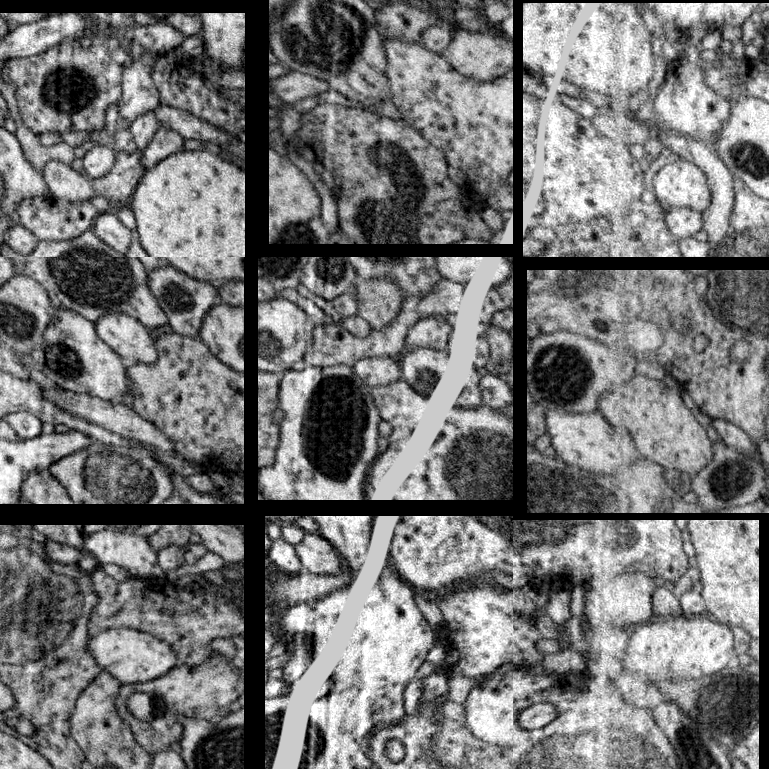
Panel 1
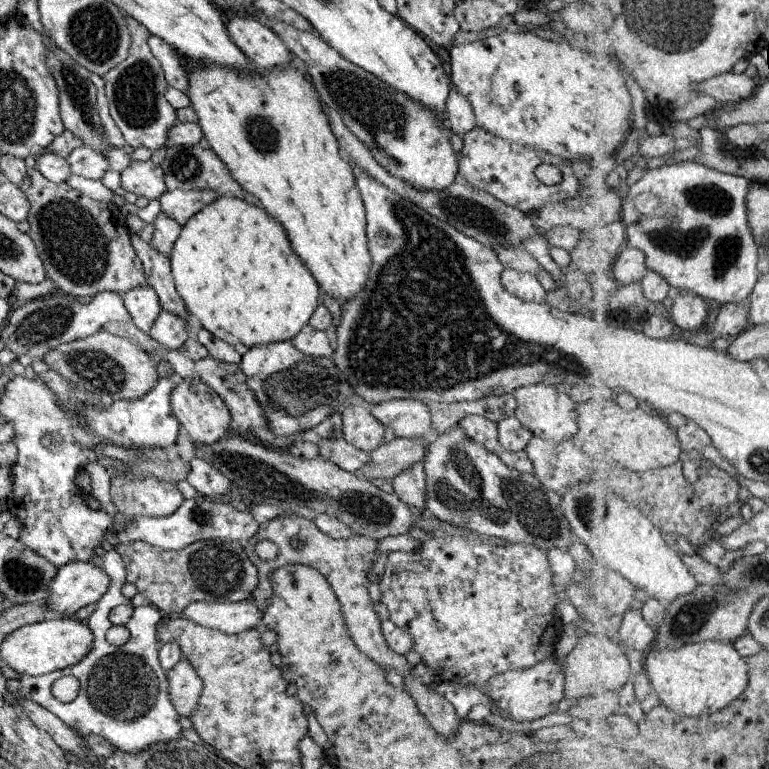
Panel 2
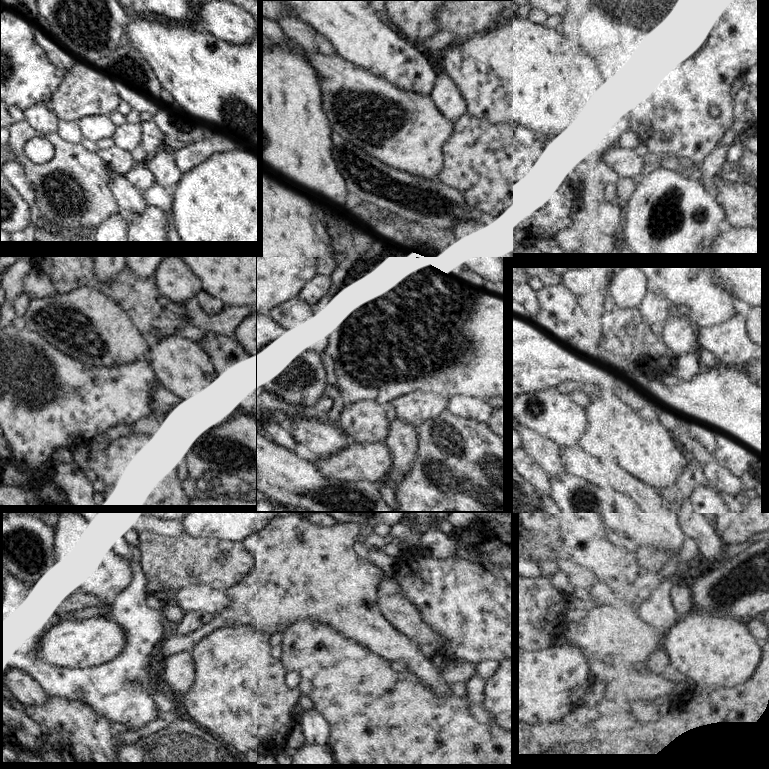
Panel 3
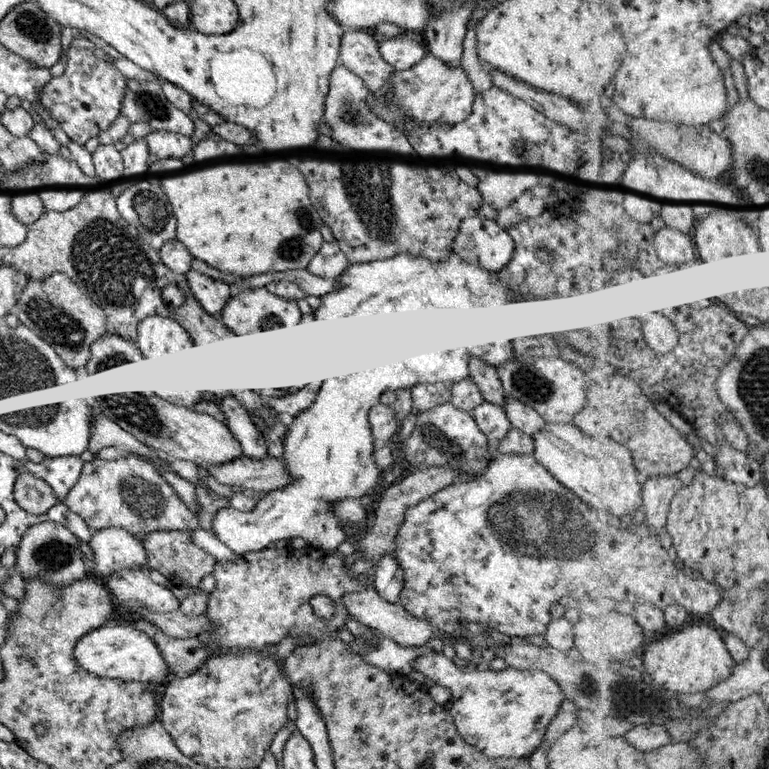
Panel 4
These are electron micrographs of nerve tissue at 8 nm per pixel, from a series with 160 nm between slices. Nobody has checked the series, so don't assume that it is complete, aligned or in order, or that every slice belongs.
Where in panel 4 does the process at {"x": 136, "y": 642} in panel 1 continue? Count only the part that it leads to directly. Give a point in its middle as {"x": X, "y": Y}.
{"x": 121, "y": 652}

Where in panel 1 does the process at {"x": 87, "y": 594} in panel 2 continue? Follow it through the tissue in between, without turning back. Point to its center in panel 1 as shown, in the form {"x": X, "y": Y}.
{"x": 133, "y": 552}

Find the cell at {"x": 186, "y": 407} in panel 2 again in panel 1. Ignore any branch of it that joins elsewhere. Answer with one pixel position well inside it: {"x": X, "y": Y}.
{"x": 127, "y": 338}

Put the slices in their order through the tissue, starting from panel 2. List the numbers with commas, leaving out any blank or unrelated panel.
2, 3, 4, 1

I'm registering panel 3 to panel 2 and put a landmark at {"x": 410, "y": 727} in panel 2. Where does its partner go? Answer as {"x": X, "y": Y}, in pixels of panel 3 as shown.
{"x": 418, "y": 724}

